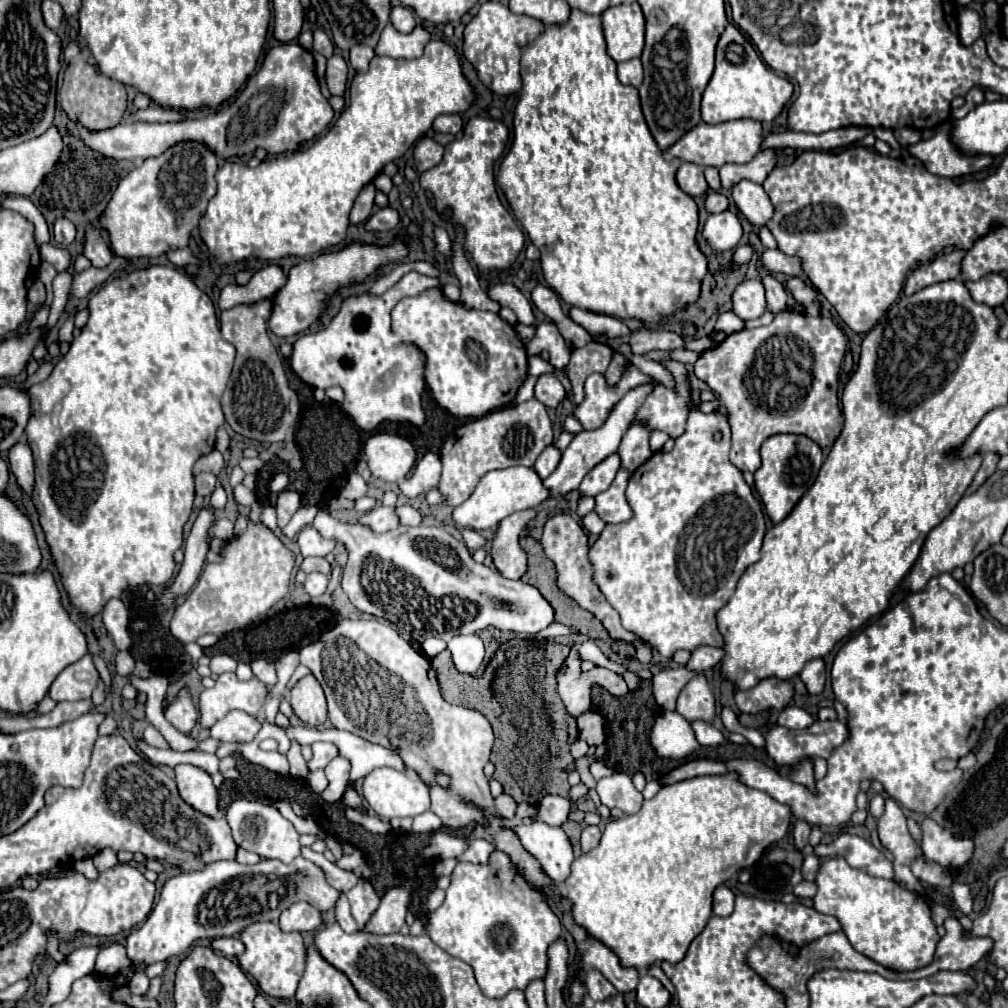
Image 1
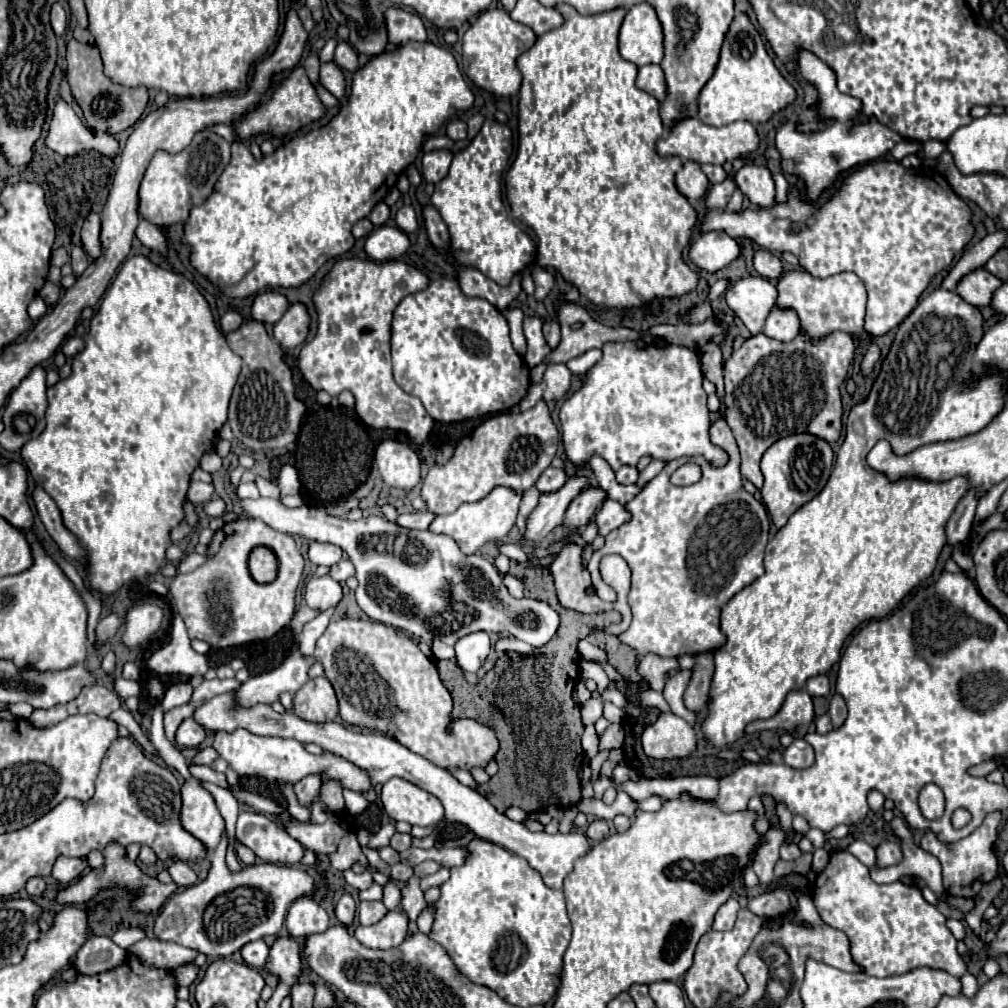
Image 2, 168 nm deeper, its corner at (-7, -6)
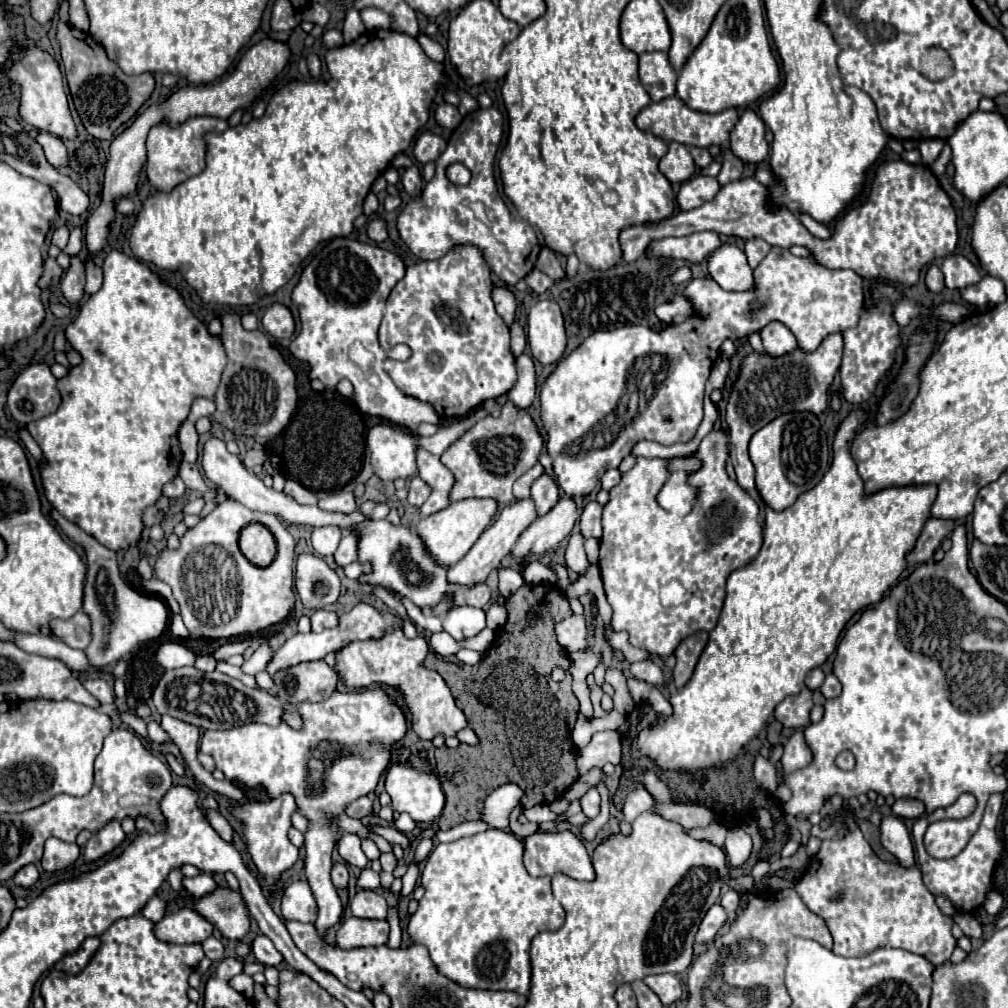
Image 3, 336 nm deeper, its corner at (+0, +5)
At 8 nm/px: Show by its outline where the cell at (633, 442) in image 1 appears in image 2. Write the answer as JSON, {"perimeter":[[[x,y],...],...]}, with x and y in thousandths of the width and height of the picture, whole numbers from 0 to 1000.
{"perimeter":[[[615,463],[611,467],[613,479],[631,479],[633,473],[635,473],[635,467],[631,463]]]}

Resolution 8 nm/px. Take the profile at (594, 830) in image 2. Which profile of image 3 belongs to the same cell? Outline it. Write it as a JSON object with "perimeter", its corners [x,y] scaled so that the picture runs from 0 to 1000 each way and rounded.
{"perimeter":[[[586,782],[578,792],[576,792],[576,802],[584,812],[590,812],[594,808],[594,798],[596,798],[596,790],[592,786],[592,782]]]}

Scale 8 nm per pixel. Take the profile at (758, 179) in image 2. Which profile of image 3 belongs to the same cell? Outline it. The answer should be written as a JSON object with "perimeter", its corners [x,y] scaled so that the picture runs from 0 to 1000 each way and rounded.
{"perimeter":[[[741,107],[725,131],[727,153],[737,157],[737,161],[741,163],[757,161],[763,149],[763,143],[759,139],[759,129],[761,127],[755,115],[749,113],[745,107]]]}

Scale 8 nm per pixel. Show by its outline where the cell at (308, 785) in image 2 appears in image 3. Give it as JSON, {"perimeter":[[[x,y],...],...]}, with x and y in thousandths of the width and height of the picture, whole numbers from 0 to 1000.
{"perimeter":[[[281,788],[267,796],[239,796],[239,798],[233,798],[227,802],[227,806],[233,810],[233,813],[239,812],[241,831],[243,831],[247,849],[259,869],[257,877],[259,877],[261,885],[265,885],[269,889],[277,883],[275,875],[279,873],[281,865],[287,863],[297,851],[297,843],[285,831],[285,823],[290,819],[289,808],[294,805],[294,796],[289,788]]]}

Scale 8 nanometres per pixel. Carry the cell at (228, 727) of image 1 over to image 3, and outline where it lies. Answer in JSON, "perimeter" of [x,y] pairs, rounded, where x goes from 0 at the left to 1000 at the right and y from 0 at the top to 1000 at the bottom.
{"perimeter":[[[360,683],[360,685],[344,685],[336,687],[332,685],[324,694],[318,696],[301,696],[299,698],[299,724],[289,722],[287,718],[279,716],[279,720],[265,720],[257,716],[241,718],[231,724],[205,724],[199,732],[197,744],[211,750],[213,760],[223,768],[225,774],[237,776],[245,782],[261,780],[265,784],[267,792],[279,790],[281,786],[293,790],[295,804],[305,812],[305,823],[303,823],[303,867],[307,873],[307,879],[313,887],[314,899],[316,899],[316,911],[313,915],[313,921],[316,929],[322,929],[326,921],[336,917],[338,913],[338,893],[334,889],[334,881],[328,875],[328,847],[332,841],[332,833],[336,829],[336,817],[334,812],[342,808],[342,802],[366,786],[372,784],[376,778],[378,768],[388,756],[388,744],[396,738],[396,734],[404,728],[404,712],[400,702],[380,685],[380,683]]]}

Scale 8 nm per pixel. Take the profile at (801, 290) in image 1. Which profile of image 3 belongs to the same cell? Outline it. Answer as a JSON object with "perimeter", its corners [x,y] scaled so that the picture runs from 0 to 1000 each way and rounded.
{"perimeter":[[[765,246],[759,258],[747,268],[747,276],[747,286],[739,290],[721,290],[707,276],[686,278],[678,286],[676,294],[686,300],[688,310],[697,310],[697,315],[689,312],[678,321],[666,321],[656,329],[640,323],[588,329],[574,345],[553,359],[551,367],[541,375],[535,395],[537,417],[543,431],[543,450],[549,456],[549,468],[561,492],[584,492],[594,482],[598,468],[612,464],[634,437],[650,437],[660,442],[684,438],[697,417],[699,381],[719,335],[733,339],[747,329],[755,329],[763,319],[777,319],[777,323],[781,323],[791,335],[795,349],[809,349],[822,331],[836,329],[852,319],[858,282],[846,268],[822,268],[811,262],[809,256],[791,256],[781,246]]]}

